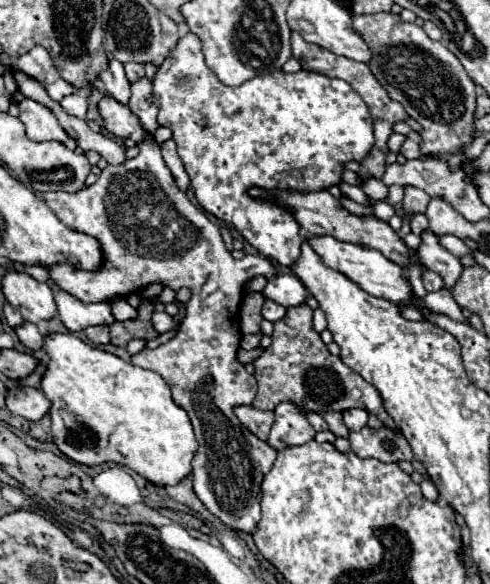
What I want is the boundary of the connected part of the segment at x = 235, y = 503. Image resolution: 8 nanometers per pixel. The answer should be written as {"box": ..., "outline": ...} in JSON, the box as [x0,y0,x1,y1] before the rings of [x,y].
{"box":[42,77,276,535],"outline":[[[146,77],[132,83],[132,97],[128,107],[132,109],[132,113],[140,117],[140,123],[150,133],[150,139],[138,143],[140,153],[122,165],[108,165],[106,169],[102,169],[94,185],[82,187],[76,193],[64,193],[64,191],[42,193],[44,203],[52,211],[56,211],[56,217],[64,225],[98,239],[102,247],[104,263],[94,271],[76,269],[68,263],[56,263],[46,269],[50,279],[54,279],[54,283],[60,289],[74,295],[82,303],[100,303],[100,301],[112,301],[116,297],[128,297],[132,293],[142,291],[150,283],[162,283],[170,289],[188,287],[192,291],[190,301],[184,305],[186,315],[180,321],[176,335],[156,349],[142,349],[140,353],[132,355],[130,363],[162,375],[162,379],[168,383],[172,391],[172,401],[188,413],[198,441],[198,449],[192,459],[192,483],[198,499],[212,515],[222,519],[226,527],[252,535],[260,521],[260,493],[262,493],[260,485],[264,475],[272,469],[272,463],[276,459],[276,449],[272,449],[266,441],[252,435],[244,425],[240,425],[238,417],[234,415],[234,405],[250,405],[256,395],[254,375],[250,375],[236,359],[236,351],[242,339],[236,313],[242,303],[244,281],[256,275],[266,275],[266,279],[272,279],[276,271],[266,257],[246,255],[244,259],[236,261],[230,255],[230,251],[224,247],[220,227],[200,207],[196,207],[186,197],[186,193],[182,193],[176,187],[174,177],[162,159],[160,147],[152,141],[154,131],[158,127],[156,121],[158,109],[152,103],[152,83]]]}

